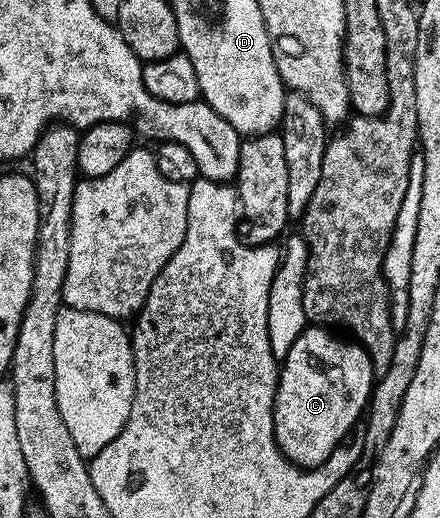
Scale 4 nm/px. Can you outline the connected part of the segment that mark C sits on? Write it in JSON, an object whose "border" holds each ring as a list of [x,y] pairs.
{"border":[[[309,327],[302,335],[301,338],[291,347],[290,354],[287,355],[283,364],[279,369],[279,380],[277,383],[277,398],[275,399],[275,435],[277,436],[277,442],[279,447],[283,451],[283,455],[287,460],[300,467],[300,469],[318,469],[323,467],[323,463],[327,463],[331,459],[331,455],[335,450],[344,446],[347,438],[350,436],[349,433],[353,428],[358,428],[359,422],[366,416],[369,401],[373,397],[373,386],[375,384],[375,374],[373,371],[373,364],[371,359],[367,355],[367,351],[363,346],[354,343],[352,340],[340,341],[337,337],[332,337],[330,330],[325,327]]]}

